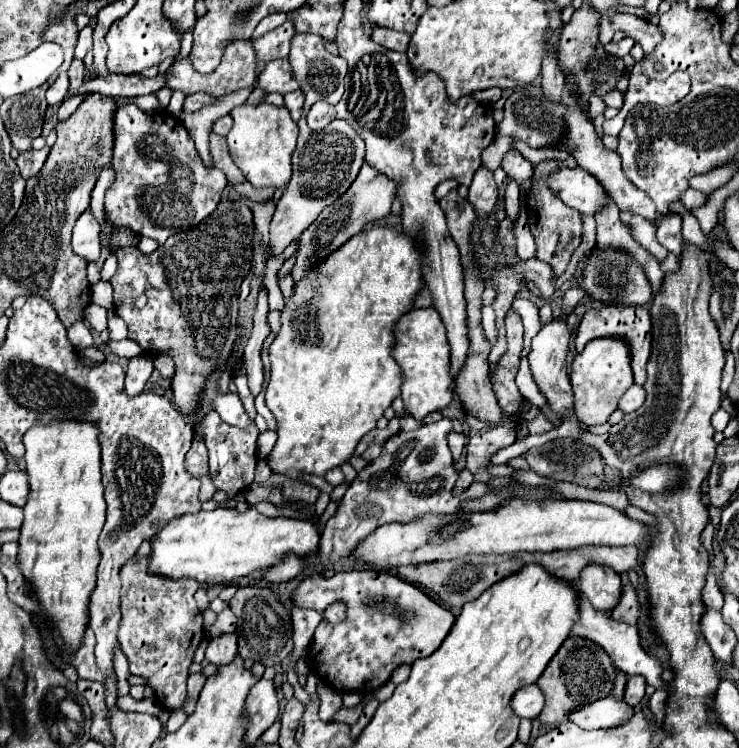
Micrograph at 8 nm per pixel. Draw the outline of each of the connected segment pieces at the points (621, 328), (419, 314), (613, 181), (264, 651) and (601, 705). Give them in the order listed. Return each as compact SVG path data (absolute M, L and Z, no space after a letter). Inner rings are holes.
M594 305L590 307L580 325L578 325L578 333L576 333L576 351L582 353L584 347L598 337L614 337L614 339L622 339L628 349L630 349L630 359L632 359L632 373L634 373L634 383L642 385L646 379L646 363L648 363L648 355L650 355L650 347L652 347L652 321L648 319L648 307L600 307Z
M434 307L410 309L394 325L396 343L392 347L392 357L402 369L400 397L404 399L406 411L414 419L422 419L432 411L444 409L452 401L452 377L450 377L450 345L446 339L444 323L440 321Z
M572 103L568 105L568 115L566 115L566 121L568 121L568 133L566 133L566 149L570 151L570 155L578 161L578 167L586 169L590 175L594 175L598 179L598 183L604 187L604 191L610 195L610 199L618 205L620 211L630 211L634 215L642 215L644 219L648 219L650 223L656 223L656 217L658 217L658 211L652 203L652 199L640 191L638 187L634 187L630 183L630 179L622 173L622 165L620 156L615 151L606 149L604 147L602 139L596 135L592 123L586 119L586 115Z
M242 587L232 597L228 607L238 619L236 635L238 655L242 659L252 659L254 663L262 663L264 667L274 667L292 653L292 619L270 587Z
M604 697L580 707L574 707L568 713L568 721L576 723L584 729L610 729L628 721L634 715L634 709L624 701L616 701L614 697Z

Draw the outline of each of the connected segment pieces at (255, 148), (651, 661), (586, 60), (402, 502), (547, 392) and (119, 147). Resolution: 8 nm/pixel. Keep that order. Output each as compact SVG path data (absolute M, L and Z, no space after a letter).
M270 103L240 105L230 113L230 117L234 119L234 125L226 135L226 141L234 163L240 167L246 179L254 187L284 187L292 177L290 159L298 137L298 125L288 115L288 109Z
M578 591L578 615L580 619L576 621L576 625L572 627L572 633L574 635L580 635L580 637L586 637L586 639L592 639L596 643L600 643L600 647L604 647L610 655L610 659L614 661L614 665L624 671L626 675L642 675L646 679L648 685L652 685L654 689L666 689L668 691L668 683L662 683L660 679L660 673L662 673L662 667L660 667L660 661L650 657L642 647L640 647L640 637L638 637L638 629L636 625L628 625L628 623L620 623L620 621L614 621L610 617L610 613L604 613L604 611L598 611L594 609L588 599Z
M584 1L584 7L578 9L568 25L564 25L560 41L558 41L558 55L564 73L572 73L574 81L578 83L578 89L588 99L590 93L606 95L610 89L616 87L616 81L626 73L626 65L620 57L614 57L604 51L604 47L598 43L598 17L594 9L590 9Z
M450 419L422 425L416 431L398 431L392 435L374 461L370 461L358 477L350 483L342 505L336 515L326 523L320 553L312 567L312 575L320 573L322 567L332 567L334 561L348 557L360 537L370 535L376 527L390 521L412 521L422 513L456 513L464 501L478 499L490 491L488 485L472 483L460 497L452 495L452 487L458 479L454 469L452 453L448 449L448 433L452 429Z
M554 319L548 325L544 325L540 329L540 333L532 339L532 349L528 353L528 363L530 363L530 371L534 375L534 381L538 383L540 393L546 397L550 409L558 417L562 417L566 413L574 413L574 393L572 393L572 385L568 379L568 365L566 365L568 343L570 343L568 323Z
M128 103L114 115L114 135L116 179L106 191L106 215L114 227L126 227L164 245L168 237L192 229L216 209L228 183L226 175L200 163L192 137L176 117L144 113Z

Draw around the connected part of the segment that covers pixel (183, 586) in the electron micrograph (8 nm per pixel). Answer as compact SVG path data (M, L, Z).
M148 557L130 559L120 571L120 577L122 621L118 639L122 653L128 657L130 673L146 679L164 709L180 709L188 697L188 667L204 639L202 611L194 601L194 593L200 585L194 579L156 579L148 575Z

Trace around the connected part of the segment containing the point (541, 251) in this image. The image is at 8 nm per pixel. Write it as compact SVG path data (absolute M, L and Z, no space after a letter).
M542 161L540 165L534 167L534 179L536 179L536 189L532 199L528 199L528 213L530 213L530 229L534 235L534 241L538 245L538 259L548 263L552 267L552 275L560 277L566 271L566 265L576 251L576 247L582 241L582 219L578 211L572 211L566 207L546 185L546 177L560 169L556 161Z

